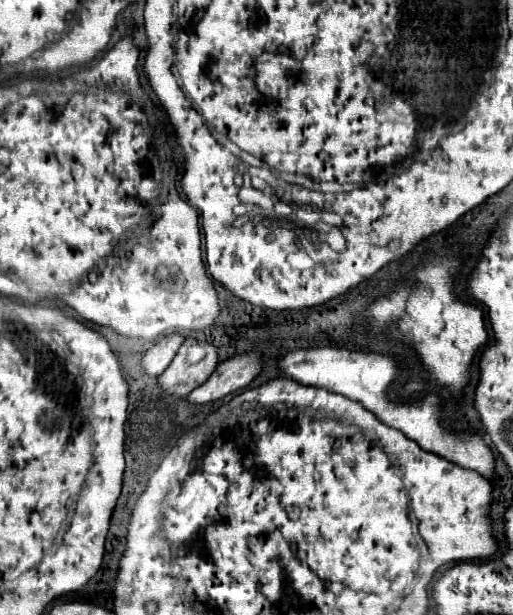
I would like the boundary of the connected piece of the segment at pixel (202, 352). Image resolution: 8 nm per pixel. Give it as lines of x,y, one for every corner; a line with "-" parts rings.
188,337
170,367
158,377
168,395
186,397
204,383
218,365
218,351
212,343

